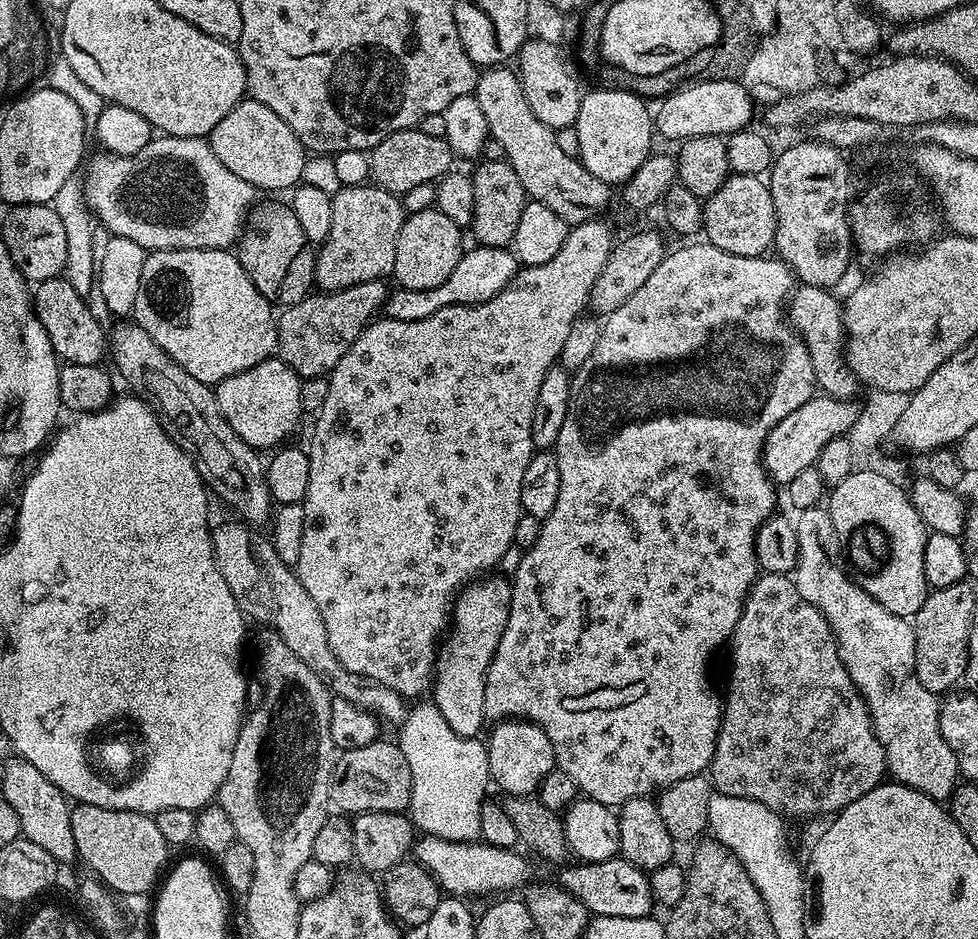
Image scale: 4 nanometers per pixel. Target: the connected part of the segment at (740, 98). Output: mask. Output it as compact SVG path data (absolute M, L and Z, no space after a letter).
M701 79L677 89L659 101L660 113L654 116L654 124L668 140L683 142L692 136L723 136L740 132L752 124L753 98L740 80Z

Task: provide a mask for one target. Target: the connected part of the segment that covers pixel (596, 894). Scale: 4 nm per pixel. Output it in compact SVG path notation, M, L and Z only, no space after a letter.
M613 858L597 864L572 862L561 867L559 872L560 887L567 890L593 917L642 918L653 915L654 901L648 881L649 873L642 868L636 868L629 860Z

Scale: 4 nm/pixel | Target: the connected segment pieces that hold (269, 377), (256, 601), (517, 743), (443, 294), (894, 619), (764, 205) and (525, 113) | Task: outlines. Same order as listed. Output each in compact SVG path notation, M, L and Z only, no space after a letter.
M279 358L258 362L250 370L242 370L215 385L216 401L234 434L257 450L275 449L296 428L302 417L300 407L300 382L295 370Z
M243 522L236 524L220 524L211 529L212 548L216 551L216 565L232 587L234 598L238 602L245 617L265 624L265 629L271 630L294 650L306 666L310 666L317 674L323 676L329 689L339 699L349 700L362 706L367 712L372 712L385 725L399 725L406 715L405 697L399 696L394 690L382 686L378 682L366 679L353 672L348 672L334 658L334 650L330 650L330 642L326 638L326 622L322 614L318 614L318 606L314 606L314 598L306 594L306 586L296 576L289 565L282 562L276 552L276 546L267 535L259 536L259 531L253 530Z
M509 720L495 725L492 737L487 737L486 747L488 750L488 775L508 796L531 797L539 789L544 781L544 776L550 774L556 767L554 758L554 746L550 746L550 738L538 727L537 724L531 724L529 720Z
M472 246L460 257L458 266L438 286L430 290L396 290L391 293L387 301L387 319L390 320L417 320L430 318L438 310L451 304L481 304L494 298L501 290L511 284L518 271L518 261L515 251L508 248L486 248Z
M827 507L805 508L797 516L800 517L795 517L794 523L800 553L794 569L796 589L798 594L802 594L802 598L806 598L806 602L810 602L822 613L834 634L842 662L868 708L872 732L884 748L887 775L895 783L918 790L931 800L951 801L952 793L958 787L960 767L956 755L950 750L950 746L946 746L946 738L942 738L937 697L930 690L926 690L916 677L915 627L905 617L895 616L890 610L886 610L886 606L879 604L859 582L853 577L851 580L832 561L832 556L824 544L837 543L838 537Z
M729 175L724 185L713 196L703 201L704 226L702 229L707 243L718 246L718 250L726 250L730 254L739 256L764 256L773 247L776 238L776 211L774 210L774 198L771 187L764 184L760 176Z
M508 66L485 67L476 77L474 95L485 115L491 139L505 147L504 159L514 174L518 174L518 182L522 182L525 193L535 203L550 206L550 210L569 226L597 219L600 211L611 202L613 189L594 178L577 157L567 156L562 151L556 132L530 108L519 75Z

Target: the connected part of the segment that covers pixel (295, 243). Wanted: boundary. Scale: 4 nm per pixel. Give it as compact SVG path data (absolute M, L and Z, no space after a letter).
M257 203L248 213L247 221L238 241L238 255L250 282L269 302L276 302L296 259L309 247L310 241L302 234L302 225L292 213L291 207L284 204Z

